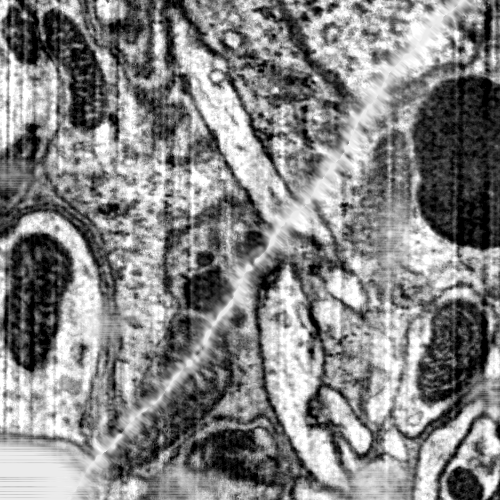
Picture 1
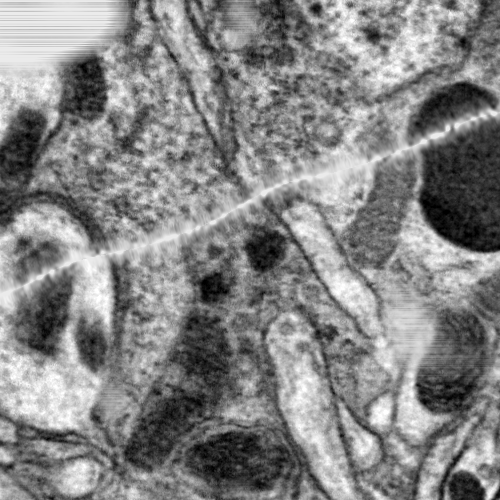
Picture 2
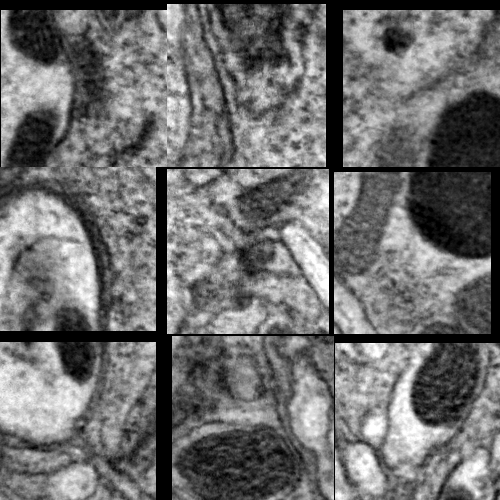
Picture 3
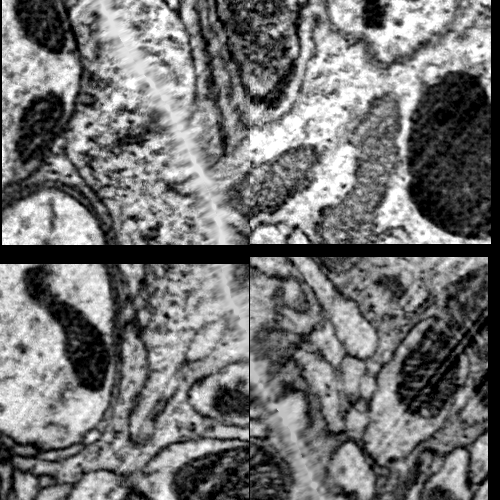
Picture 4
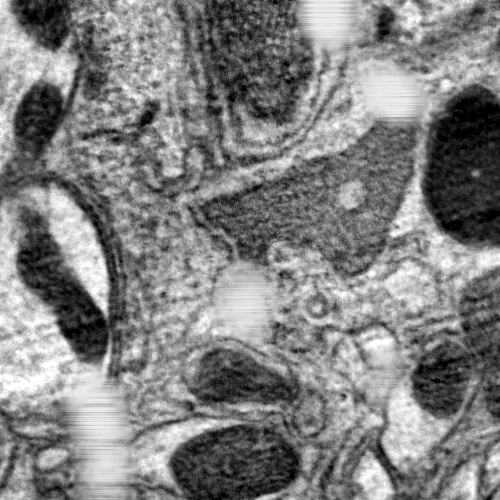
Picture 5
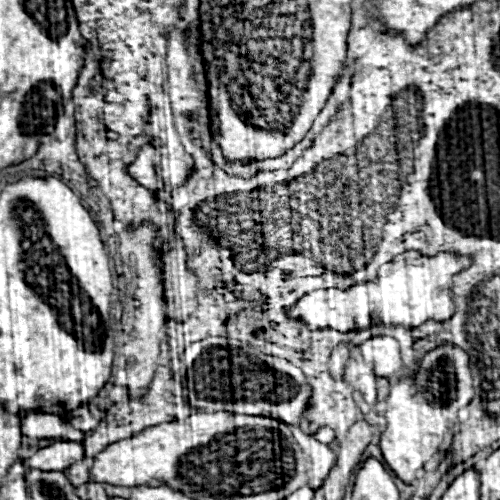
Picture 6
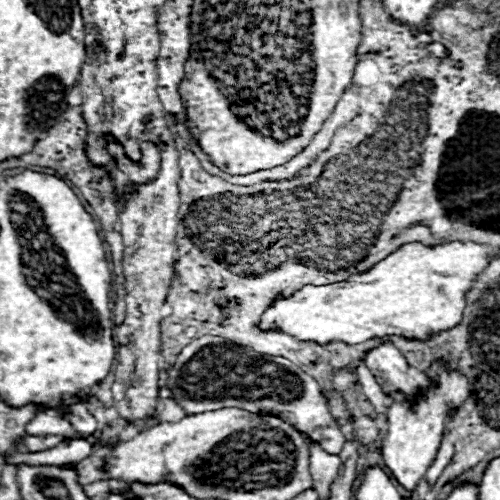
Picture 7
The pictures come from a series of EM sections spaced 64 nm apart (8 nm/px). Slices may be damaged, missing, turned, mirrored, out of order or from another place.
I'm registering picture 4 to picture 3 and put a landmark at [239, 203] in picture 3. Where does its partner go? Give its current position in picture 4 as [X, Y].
[241, 188]

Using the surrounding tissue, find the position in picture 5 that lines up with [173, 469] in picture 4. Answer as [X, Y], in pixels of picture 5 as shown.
[171, 449]

